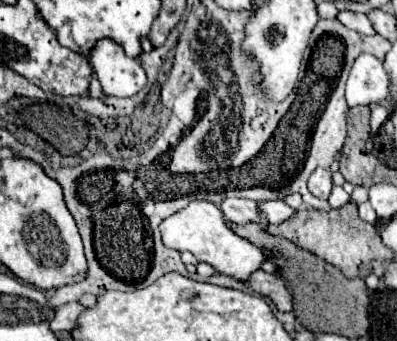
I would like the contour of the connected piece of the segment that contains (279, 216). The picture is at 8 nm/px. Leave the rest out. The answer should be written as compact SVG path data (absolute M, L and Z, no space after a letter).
M258 201L258 211L268 219L268 223L282 223L284 219L294 215L294 209L284 205L282 201Z

